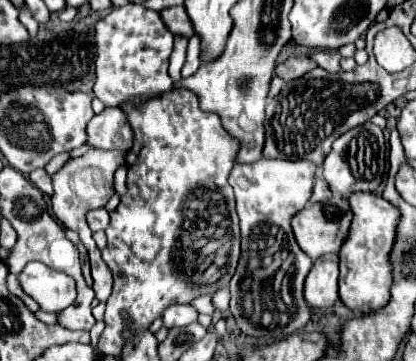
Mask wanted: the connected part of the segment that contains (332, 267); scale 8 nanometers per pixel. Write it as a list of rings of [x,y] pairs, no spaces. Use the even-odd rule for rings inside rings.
[[[323,255],[317,259],[305,279],[305,299],[315,309],[335,305],[339,299],[339,255]]]

